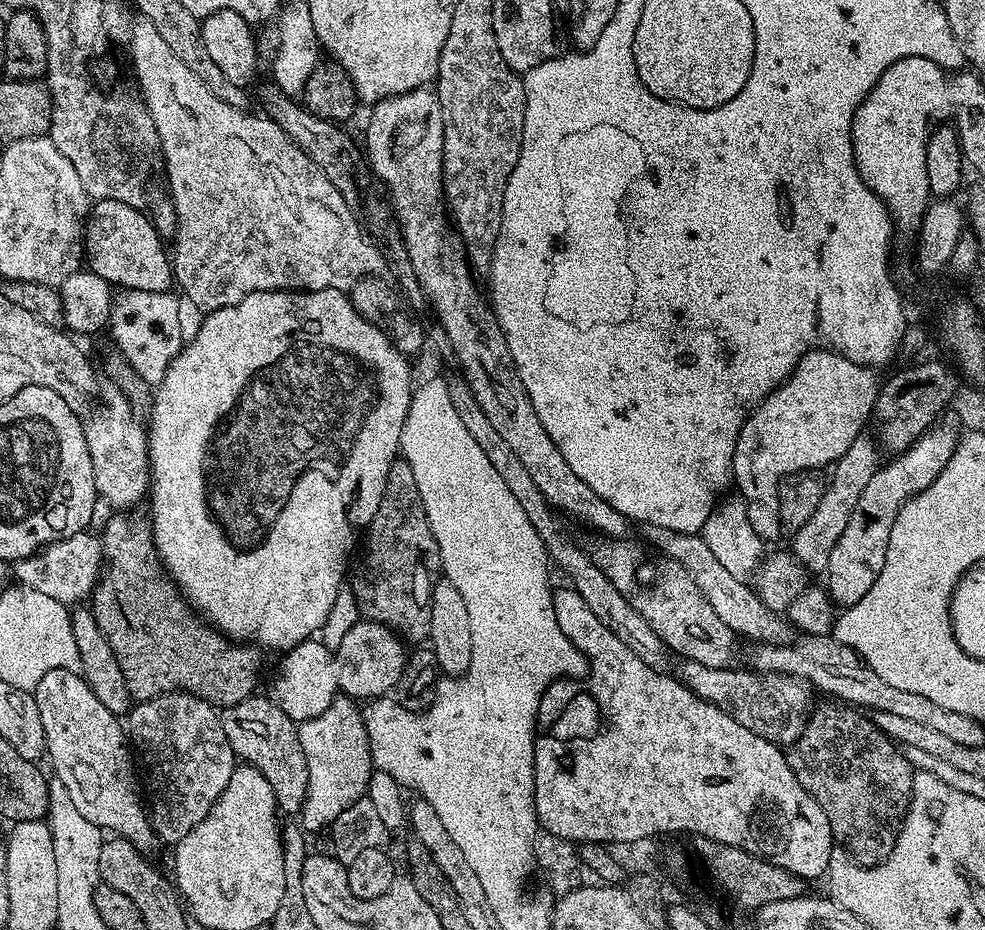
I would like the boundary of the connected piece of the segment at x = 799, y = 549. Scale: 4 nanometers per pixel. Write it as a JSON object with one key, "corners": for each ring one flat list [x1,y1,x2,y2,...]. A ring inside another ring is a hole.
{"corners":[[862,434,850,442,850,450,842,454,835,461,836,469,832,472,832,481,827,481,822,502,818,502,818,510,810,518,806,518,804,525,791,537,790,551,797,562,809,573,823,573,830,562,830,550,834,550,834,542,842,538,842,530,846,530,846,522,850,522,850,514,854,514,854,506,858,506,858,497,870,478,874,478,877,468,882,463,882,456,878,451,878,444,868,434]]}

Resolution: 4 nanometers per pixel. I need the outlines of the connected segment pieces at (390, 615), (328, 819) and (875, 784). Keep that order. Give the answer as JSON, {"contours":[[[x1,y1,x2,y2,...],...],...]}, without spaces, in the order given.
{"contours":[[[397,458,396,461,394,461,390,466,390,474,386,474,386,490,382,490,382,502,378,502,378,510,374,510,374,518,370,521,370,523,368,523,368,527,366,531,363,533,362,548,363,548,363,544,364,544,364,553,362,553,360,556,360,565,357,566,356,573,354,573,355,572,355,568,354,568,354,571,351,573,351,576,350,576,350,585,352,587,354,595,356,596,357,606,359,608,359,615,363,617,363,619,374,621,375,624,386,625,387,628,392,629,393,632,403,637,405,641,408,641,408,642,411,642,411,640,420,640,416,642,427,641,429,639,428,631,430,630,430,610,432,609,432,591,434,590,434,586,436,585,437,579,442,572,442,565,440,563,440,547,438,546,438,542,434,538,434,534,430,530,430,522,426,518,426,510,422,506,422,494,418,494,418,482,414,482,414,470,410,470,410,466,408,465,408,463,404,461,403,458]],[[355,699,333,700,325,712,303,721,298,731,308,767,308,796,304,799,302,824,311,833,319,828,327,829,342,810,358,802,367,793,374,765,364,713]],[[828,703,832,704,824,704,821,708,819,705,809,715,799,738,787,745,788,765,805,792,813,796,818,806,822,806,828,815,833,837,843,845,853,861,860,866,878,864,887,860,896,845,908,803,912,800,914,768,908,765,907,758,903,756,905,753,877,728,875,719,847,703]]]}

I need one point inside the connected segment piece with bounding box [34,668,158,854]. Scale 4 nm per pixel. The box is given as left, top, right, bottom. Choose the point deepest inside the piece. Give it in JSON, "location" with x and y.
{"location":[87,744]}

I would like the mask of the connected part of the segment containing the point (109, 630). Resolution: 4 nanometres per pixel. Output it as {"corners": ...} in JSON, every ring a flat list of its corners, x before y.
{"corners":[[120,510,110,519,104,521,102,531,104,531,104,534,102,533,102,556,106,563,103,565,98,581,96,581,96,587,92,589,90,607,98,622,98,630,102,630,102,634,106,634,106,638,110,642,110,650,114,650,114,658,118,658,118,666,122,666,122,678,126,678,126,690,130,690,133,701,153,700,154,697,167,692,193,692,196,696,201,696,203,700,213,704,217,709,227,710,235,708,238,702,253,695,257,691,256,683,260,680,261,649,251,642,237,642,225,636,224,633,209,626,197,615,192,605,184,599,184,593,177,588,175,580,168,575,164,565,160,562,152,533,151,519,145,513,143,516,140,510]]}

